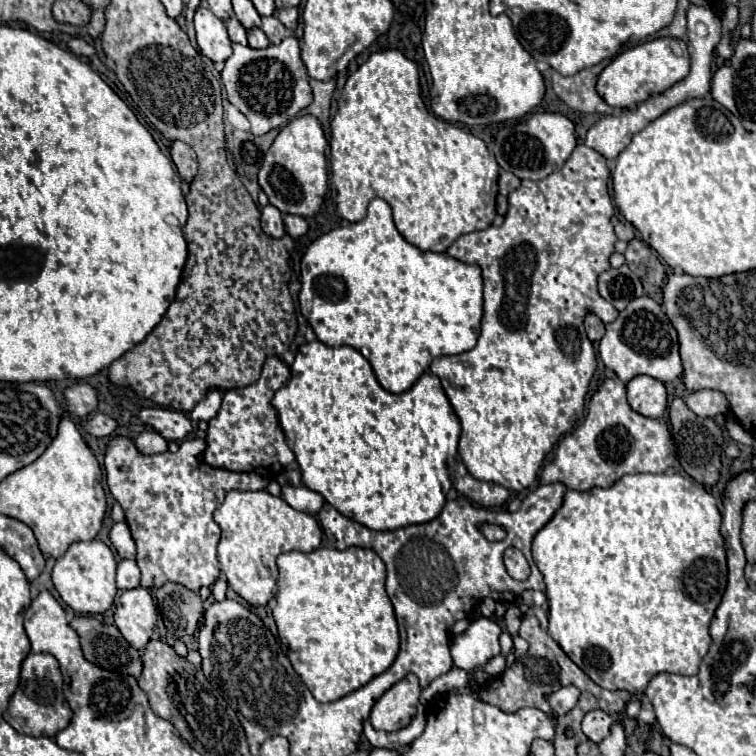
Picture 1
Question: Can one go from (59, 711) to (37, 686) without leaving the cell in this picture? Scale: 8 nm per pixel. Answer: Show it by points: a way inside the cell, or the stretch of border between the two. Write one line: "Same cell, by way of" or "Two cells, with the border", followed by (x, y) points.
Same cell, by way of (50, 699)

